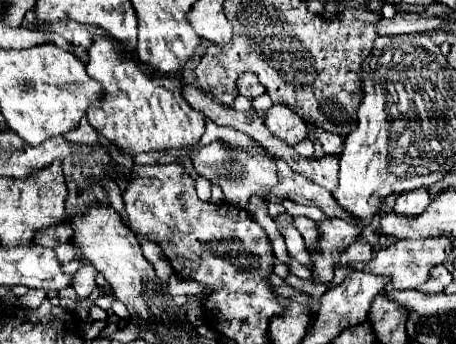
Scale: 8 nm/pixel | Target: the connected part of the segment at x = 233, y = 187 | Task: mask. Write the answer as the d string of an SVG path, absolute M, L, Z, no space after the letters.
M216 141L208 147L194 149L192 165L198 175L206 177L212 183L218 183L224 191L226 201L232 205L244 207L252 195L262 195L266 201L276 201L276 195L270 191L270 187L276 183L274 163L270 163L270 159L258 159L258 155L242 155L242 151L226 151Z

